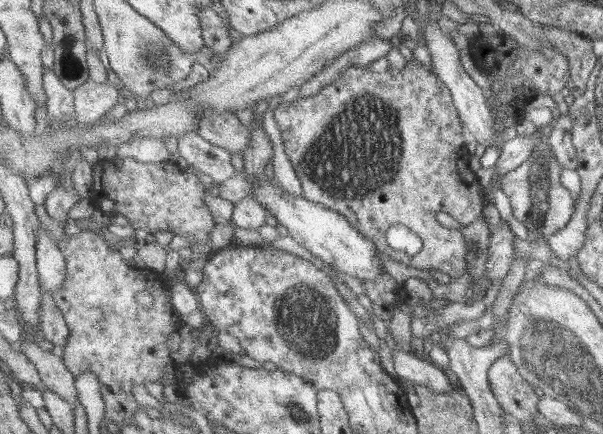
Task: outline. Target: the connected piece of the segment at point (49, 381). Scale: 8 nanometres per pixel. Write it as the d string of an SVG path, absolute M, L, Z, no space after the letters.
M23 338L16 346L38 368L42 389L54 389L75 409L79 401L76 376L64 364L63 356L44 351L36 339Z

